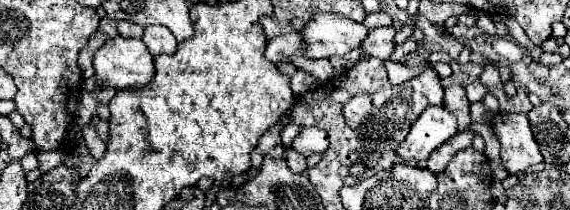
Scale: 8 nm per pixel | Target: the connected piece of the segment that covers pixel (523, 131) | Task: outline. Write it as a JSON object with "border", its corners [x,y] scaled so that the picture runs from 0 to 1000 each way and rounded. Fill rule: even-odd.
{"border":[[[870,538],[870,557],[860,567],[860,605],[867,614],[881,690],[884,795],[898,833],[919,824],[930,786],[951,767],[951,729],[937,671],[930,576],[923,548]]]}

